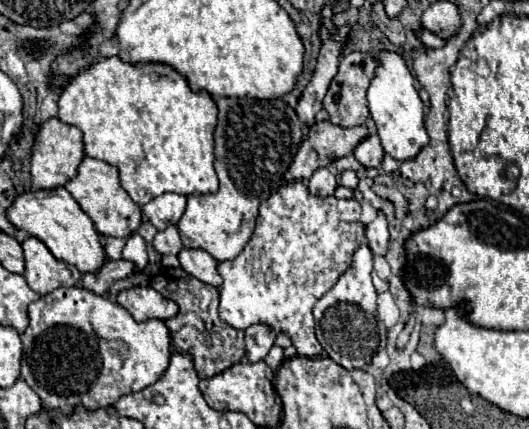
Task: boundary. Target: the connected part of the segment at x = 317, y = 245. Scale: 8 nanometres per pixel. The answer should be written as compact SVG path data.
M302 182L280 186L262 202L254 234L244 250L234 260L218 264L218 272L224 280L220 286L220 318L236 330L246 330L252 324L268 324L276 334L284 332L292 340L298 356L320 356L322 346L314 334L312 310L336 280L352 268L352 254L364 242L364 228L358 200L340 200L336 196L320 198L310 194Z

